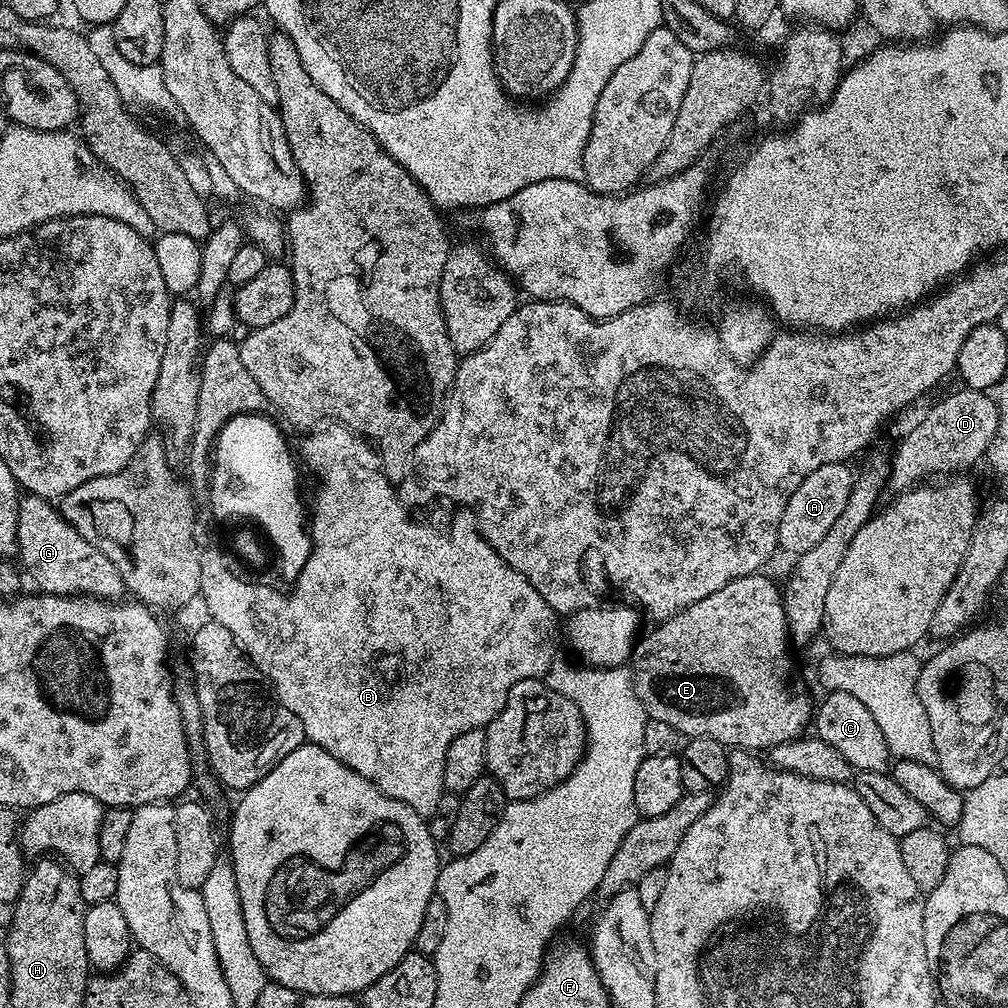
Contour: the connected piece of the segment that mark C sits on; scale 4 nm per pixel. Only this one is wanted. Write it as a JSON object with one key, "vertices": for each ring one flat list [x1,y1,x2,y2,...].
{"vertices":[[829,691,827,695,821,704,819,701,814,712,815,735,838,750,856,772,888,772,894,757,882,729,878,727,878,722,874,722,874,714,870,714,870,710,866,710,854,694]]}

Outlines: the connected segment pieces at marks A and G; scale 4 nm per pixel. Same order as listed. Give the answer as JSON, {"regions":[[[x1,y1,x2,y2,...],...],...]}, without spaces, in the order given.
{"regions":[[[847,463,818,466,818,470,814,470,814,474,806,477,802,486,790,494,786,510,782,510,782,522,778,522,779,547,783,551,785,548,791,554,799,554,822,542,823,536,838,519,838,514,842,514,846,498,850,498,854,473,848,467]],[[25,495,20,501,16,522,16,547,18,560,23,571,37,584,41,593,49,596,94,596,109,602,116,602,125,595,122,574,74,526,70,526,55,507,52,508,42,496]]]}

